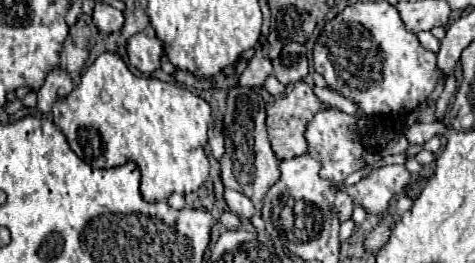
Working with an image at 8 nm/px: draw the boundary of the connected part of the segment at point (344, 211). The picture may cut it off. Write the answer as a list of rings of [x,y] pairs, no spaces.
[[[340,190],[340,192],[336,194],[334,206],[336,206],[338,214],[340,214],[340,220],[344,222],[344,220],[348,220],[348,218],[352,216],[352,210],[354,210],[354,200],[352,200],[352,196],[350,196],[346,190]]]

